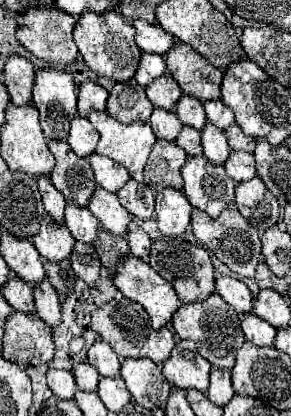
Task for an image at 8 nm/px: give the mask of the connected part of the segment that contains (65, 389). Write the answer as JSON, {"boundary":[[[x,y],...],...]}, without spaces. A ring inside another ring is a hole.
{"boundary":[[[50,367],[46,371],[46,377],[48,377],[48,387],[52,389],[54,395],[58,395],[60,399],[72,399],[72,395],[76,393],[76,381],[70,371],[60,371]]]}

